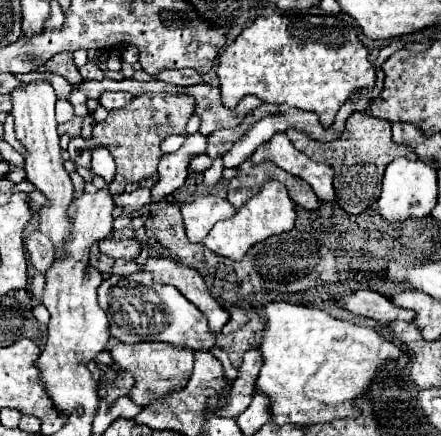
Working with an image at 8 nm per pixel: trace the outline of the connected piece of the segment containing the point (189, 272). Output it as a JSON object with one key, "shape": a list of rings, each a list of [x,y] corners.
{"shape":[[[149,258],[145,270],[153,274],[155,282],[175,286],[189,302],[193,302],[209,318],[209,328],[213,332],[219,332],[229,320],[229,312],[219,304],[217,298],[213,298],[203,276],[195,268],[183,266],[173,258]]]}

